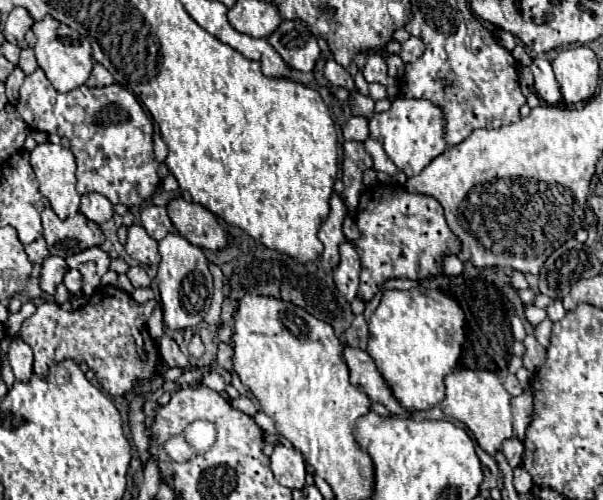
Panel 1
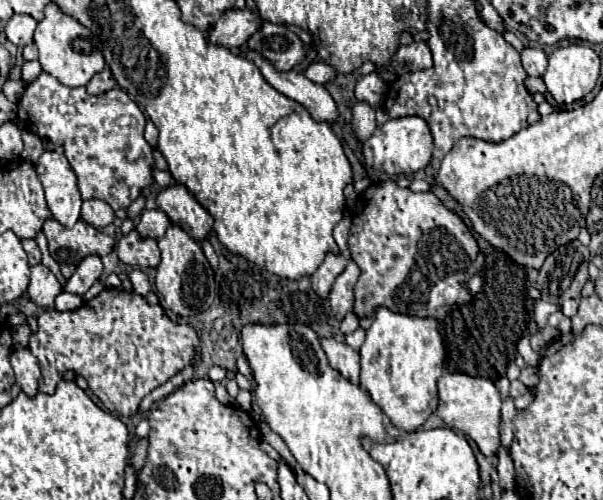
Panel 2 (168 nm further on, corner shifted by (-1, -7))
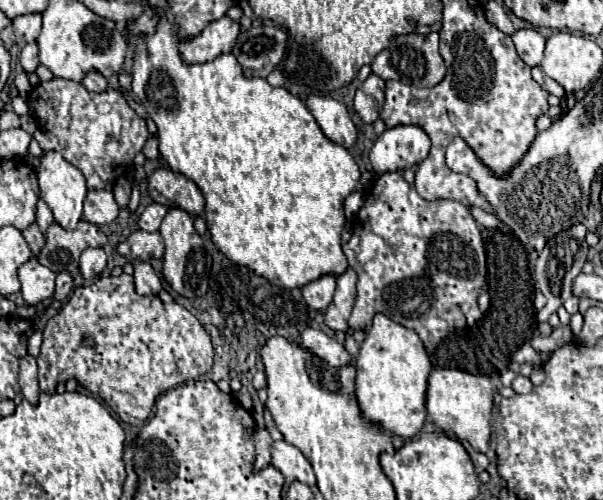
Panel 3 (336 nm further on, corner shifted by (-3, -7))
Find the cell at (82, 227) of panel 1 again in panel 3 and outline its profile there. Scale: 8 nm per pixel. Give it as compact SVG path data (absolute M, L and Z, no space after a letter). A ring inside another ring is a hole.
M80 220L80 224L74 230L64 230L60 224L52 222L48 226L46 246L42 248L38 262L50 268L52 272L76 274L82 250L90 246L104 248L106 244L108 238L96 224Z

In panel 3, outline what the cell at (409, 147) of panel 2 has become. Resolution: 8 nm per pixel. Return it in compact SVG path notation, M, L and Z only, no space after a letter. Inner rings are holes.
M394 126L384 130L372 150L370 164L376 174L406 170L418 166L430 152L428 134L420 126Z

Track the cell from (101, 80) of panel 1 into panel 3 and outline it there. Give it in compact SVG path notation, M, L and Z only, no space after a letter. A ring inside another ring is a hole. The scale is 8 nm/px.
M90 72L90 74L82 80L82 84L84 84L90 92L104 92L104 90L108 88L108 80L106 80L100 72Z

